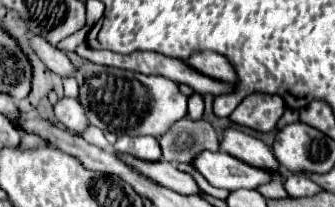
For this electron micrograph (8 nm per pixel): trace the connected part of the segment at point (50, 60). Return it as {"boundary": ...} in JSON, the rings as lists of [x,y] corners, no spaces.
{"boundary":[[[30,34],[30,48],[32,48],[32,52],[34,52],[54,74],[58,74],[60,78],[70,78],[70,76],[74,76],[76,66],[70,62],[70,58],[68,58],[62,50],[56,50],[56,48],[50,46],[46,40],[42,40],[40,36],[34,36],[34,34]]]}

